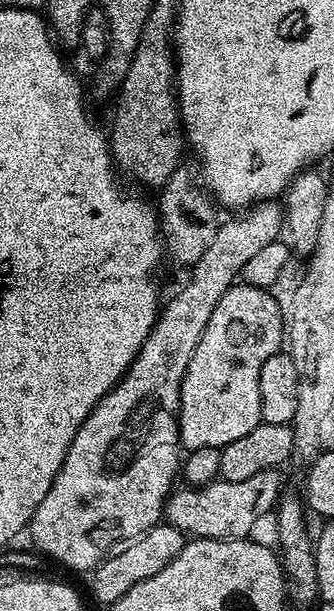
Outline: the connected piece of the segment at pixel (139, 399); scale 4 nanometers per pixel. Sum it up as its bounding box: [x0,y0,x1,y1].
[29,202,285,573]

